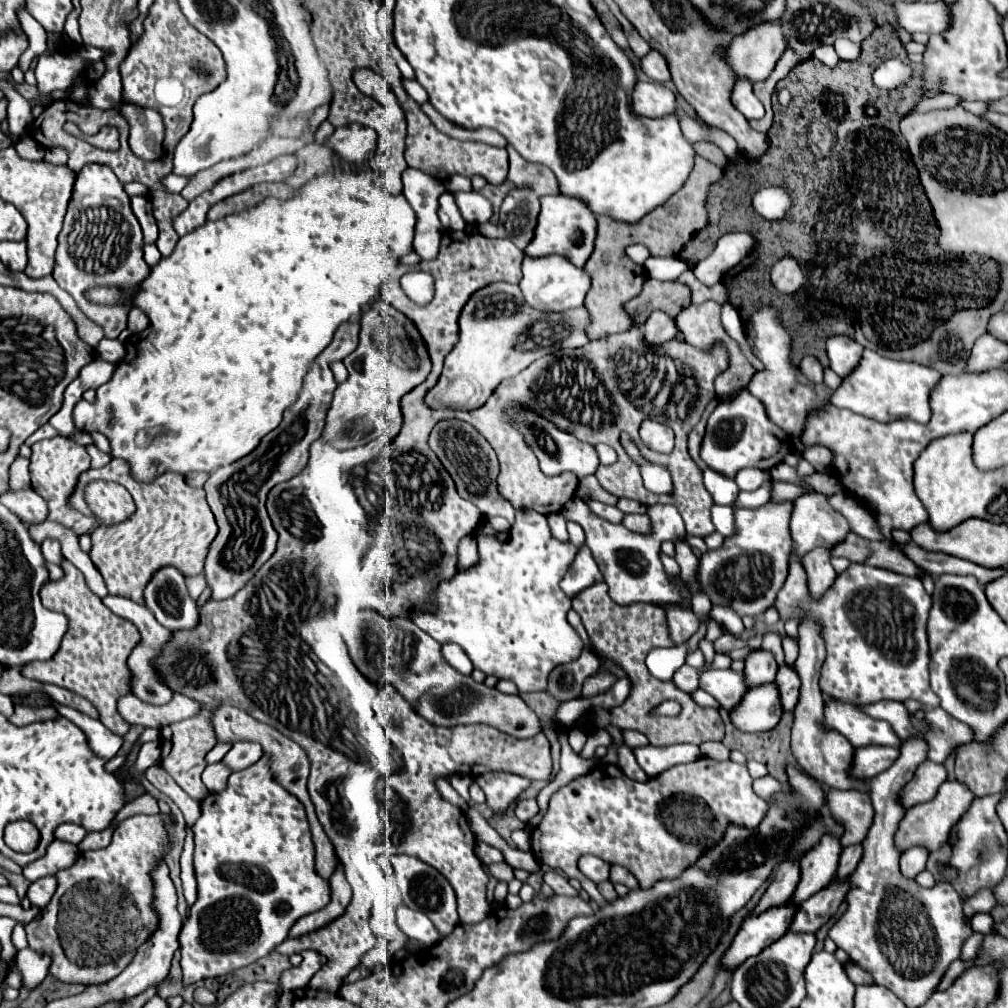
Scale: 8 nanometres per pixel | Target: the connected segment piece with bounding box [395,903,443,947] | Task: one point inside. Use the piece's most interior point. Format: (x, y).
(414, 924)

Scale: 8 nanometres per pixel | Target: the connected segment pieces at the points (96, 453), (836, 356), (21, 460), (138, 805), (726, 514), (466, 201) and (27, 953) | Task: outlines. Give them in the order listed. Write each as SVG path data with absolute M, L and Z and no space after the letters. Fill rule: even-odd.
M95 443L87 445L85 449L91 453L91 459L93 459L93 461L91 461L91 467L95 467L95 469L97 469L97 467L105 467L105 465L111 461L111 457L109 457L107 453L103 453L101 449L97 449Z
M835 335L827 339L827 355L829 355L829 367L839 375L845 377L851 373L851 369L859 363L863 347L847 337L847 335Z
M17 457L9 467L9 487L11 489L27 489L29 487L29 463L25 457Z
M141 795L141 797L135 797L133 801L129 801L129 805L125 805L125 809L121 809L121 813L115 817L115 825L123 819L123 817L129 817L129 815L135 815L135 813L145 813L145 815L157 815L159 813L159 807L157 807L157 799L153 799L151 795Z
M713 505L713 507L711 507L711 518L716 531L723 536L730 537L735 533L733 507ZM721 527L723 527L723 529L721 529Z
M477 191L453 193L459 213L467 225L481 225L491 219L491 203Z
M33 949L19 951L13 965L21 973L23 989L31 991L33 987L37 987L47 977L49 963L51 963L51 959L47 955L43 955L43 953L35 953Z

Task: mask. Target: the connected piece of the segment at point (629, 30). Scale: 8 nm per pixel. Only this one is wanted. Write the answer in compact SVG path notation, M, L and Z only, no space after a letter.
M613 6L613 13L619 23L623 25L623 31L625 31L625 37L627 37L627 41L629 41L629 49L633 51L633 55L635 57L643 57L645 53L649 53L649 45L643 41L643 37L637 33L637 29L621 15L621 11Z

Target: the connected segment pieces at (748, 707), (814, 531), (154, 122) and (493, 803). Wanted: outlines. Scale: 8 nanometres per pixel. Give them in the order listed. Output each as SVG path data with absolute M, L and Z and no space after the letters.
M773 683L755 687L729 711L731 723L743 733L773 729L783 715L779 693Z
M805 491L793 501L791 537L799 559L815 547L833 547L847 535L847 531L849 523L829 505L825 495Z
M135 105L121 107L129 125L129 145L133 153L141 159L159 159L161 157L161 143L163 143L163 123L161 115L151 109L139 109Z
M485 773L477 777L477 783L487 795L487 805L501 815L519 797L519 793L527 789L529 779L511 773Z

